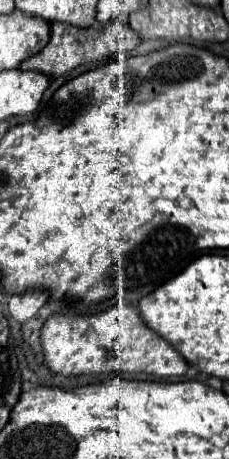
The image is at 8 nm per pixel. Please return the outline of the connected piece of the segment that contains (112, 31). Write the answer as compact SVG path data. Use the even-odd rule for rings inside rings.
M125 18L111 22L107 28L101 28L99 24L95 24L91 28L75 28L75 26L69 26L69 24L55 22L55 24L51 24L49 44L39 54L21 62L19 68L41 72L49 78L57 78L57 76L69 74L71 70L75 70L77 66L83 66L83 64L105 64L105 62L113 60L117 54L131 52L139 42L141 42L141 38L137 36L137 32L133 32L129 28Z

